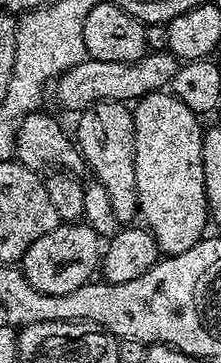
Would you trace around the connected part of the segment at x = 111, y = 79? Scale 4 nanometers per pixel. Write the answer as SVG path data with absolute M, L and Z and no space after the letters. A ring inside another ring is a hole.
M150 51L135 62L103 62L92 58L85 59L71 70L62 72L55 81L57 100L72 114L80 114L86 108L102 104L108 100L114 102L136 102L148 92L159 92L172 85L179 67L179 61L172 52Z

